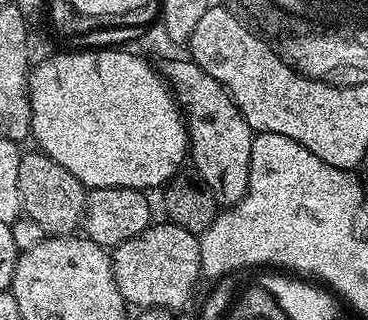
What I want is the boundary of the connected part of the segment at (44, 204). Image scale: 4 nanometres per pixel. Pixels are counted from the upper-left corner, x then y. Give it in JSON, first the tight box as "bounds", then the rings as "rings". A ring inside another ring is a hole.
{"bounds":[17,152,88,236],"rings":[[[23,152],[17,186],[21,186],[21,202],[26,219],[37,222],[47,236],[69,236],[84,223],[88,189],[65,166],[61,166],[44,152]]]}

